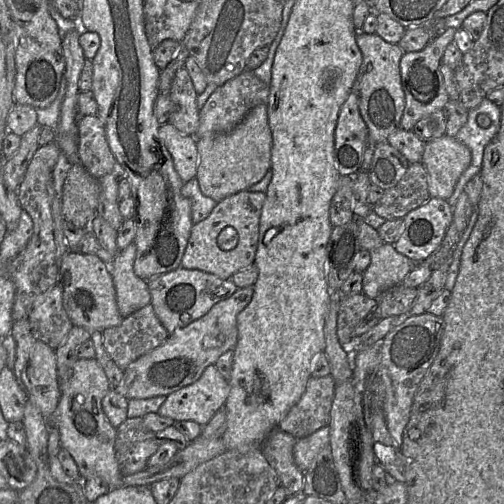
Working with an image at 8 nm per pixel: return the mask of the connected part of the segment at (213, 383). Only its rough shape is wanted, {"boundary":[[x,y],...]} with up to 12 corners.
{"boundary":[[209,365],[167,395],[158,413],[204,426],[224,407],[228,380]]}

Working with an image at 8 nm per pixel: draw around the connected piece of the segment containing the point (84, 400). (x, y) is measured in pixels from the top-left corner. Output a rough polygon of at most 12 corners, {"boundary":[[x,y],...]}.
{"boundary":[[78,359],[50,418],[82,479],[123,487],[117,430],[102,408],[111,389]]}

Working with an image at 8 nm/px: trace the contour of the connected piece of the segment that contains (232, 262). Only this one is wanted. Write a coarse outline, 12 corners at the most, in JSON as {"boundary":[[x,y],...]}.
{"boundary":[[240,191],[193,225],[181,266],[254,264],[265,199]]}

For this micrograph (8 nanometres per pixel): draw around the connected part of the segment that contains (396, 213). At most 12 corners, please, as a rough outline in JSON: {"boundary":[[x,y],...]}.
{"boundary":[[423,162],[410,164],[373,211],[404,217],[430,200]]}

